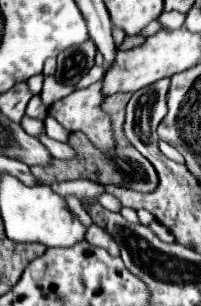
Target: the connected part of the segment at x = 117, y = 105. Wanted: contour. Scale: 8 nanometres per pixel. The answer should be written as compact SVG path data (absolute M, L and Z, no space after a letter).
M114 93L114 95L110 95L102 101L102 109L112 119L112 133L114 133L114 141L116 141L116 147L112 151L102 151L84 133L74 132L69 135L72 137L68 139L68 143L72 145L76 155L72 159L66 159L66 161L54 161L52 159L50 165L32 167L34 177L40 177L42 181L68 181L68 179L78 179L80 177L80 179L90 179L90 181L100 183L100 185L118 185L118 187L134 189L134 191L140 191L140 193L154 191L156 185L158 185L158 175L156 175L152 163L148 159L144 159L142 153L136 147L132 147L128 143L128 139L124 137L124 131L122 131L124 107L130 101L130 97L132 97L132 93Z

